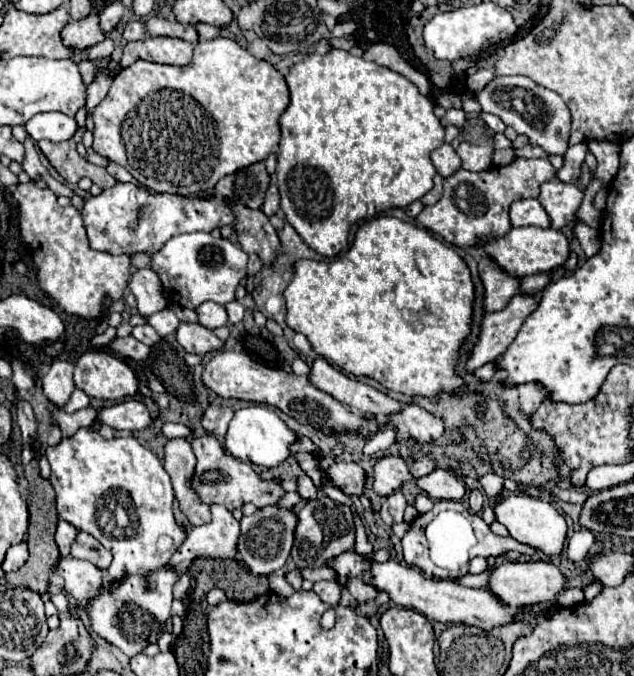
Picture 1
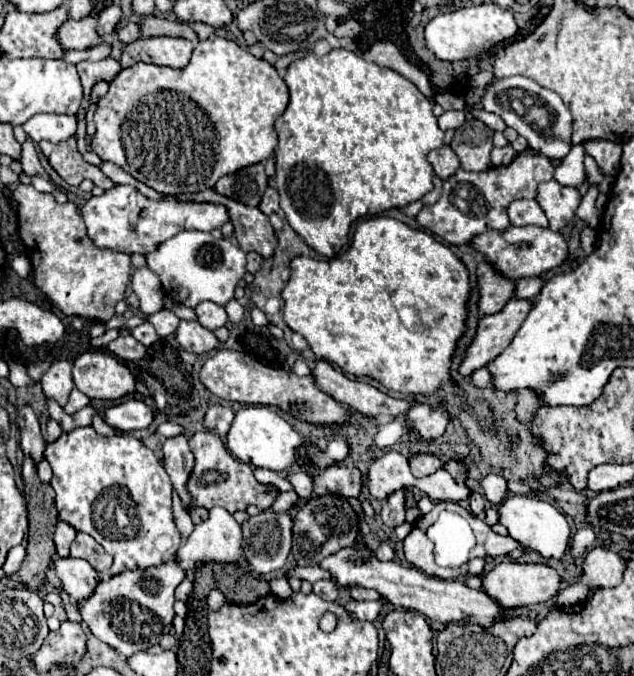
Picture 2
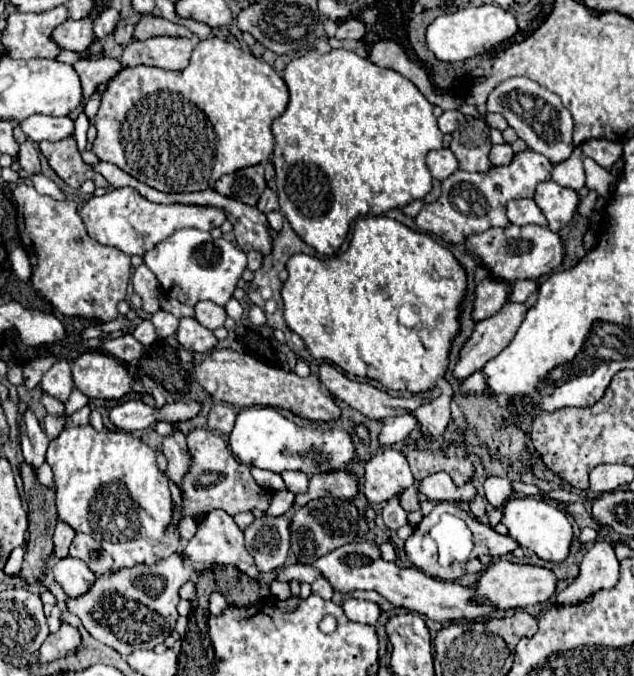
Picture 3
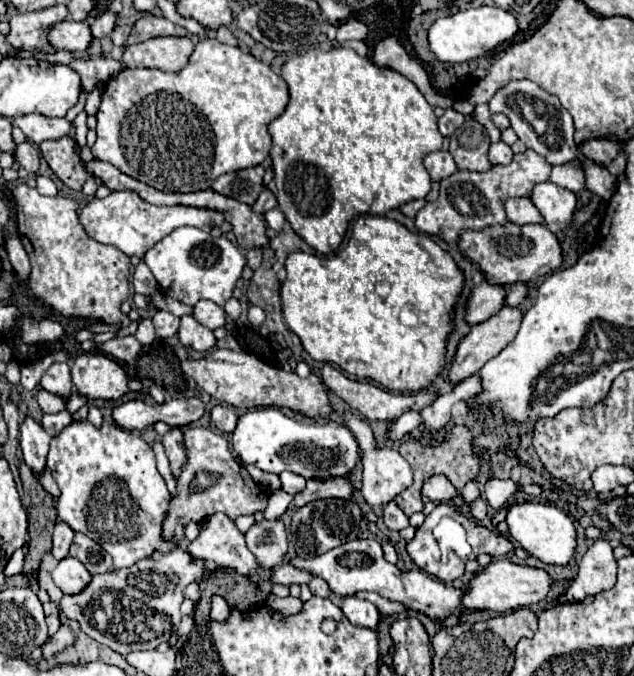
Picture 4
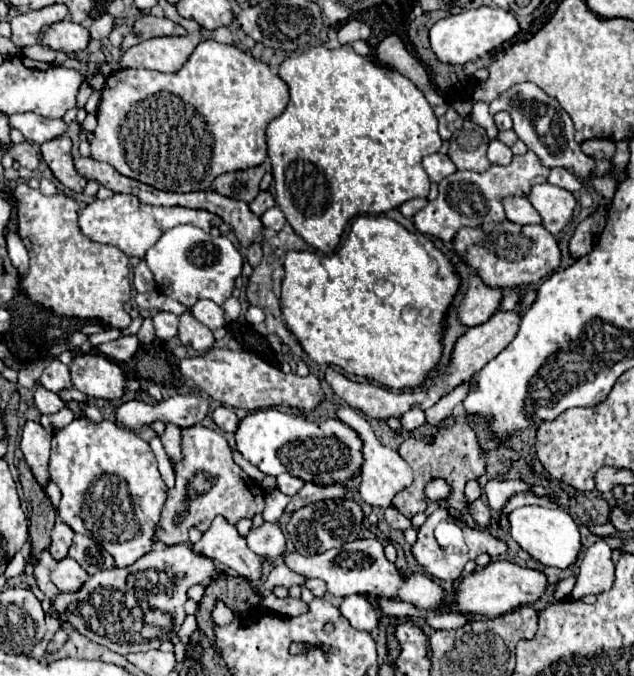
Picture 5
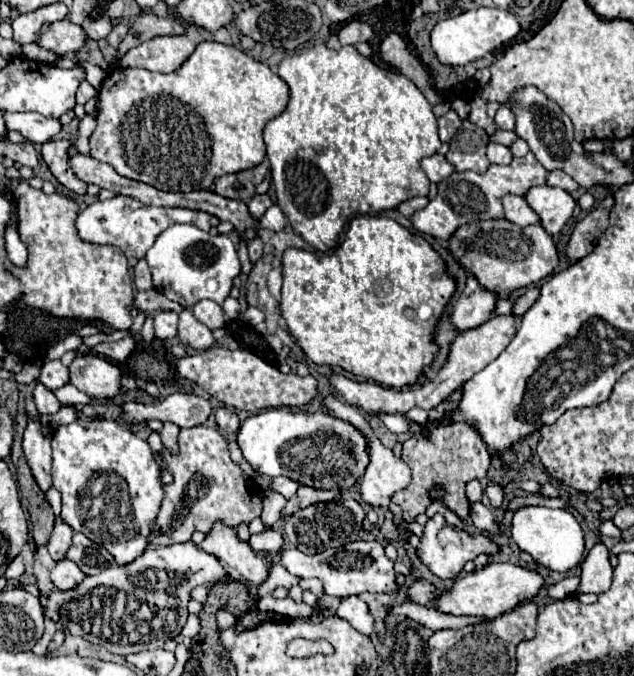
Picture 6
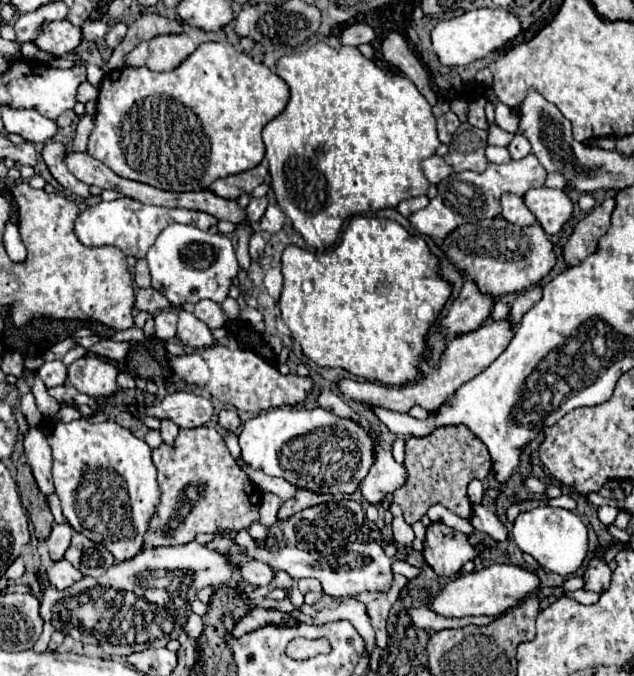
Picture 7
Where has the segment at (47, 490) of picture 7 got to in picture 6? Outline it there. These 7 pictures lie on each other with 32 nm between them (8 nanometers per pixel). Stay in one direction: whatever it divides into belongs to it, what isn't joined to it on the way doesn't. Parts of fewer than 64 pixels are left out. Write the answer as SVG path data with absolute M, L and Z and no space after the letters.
M28 422L24 440L22 440L24 456L28 460L28 466L40 486L42 492L48 492L52 488L52 452L50 452L50 430L44 428L40 422Z

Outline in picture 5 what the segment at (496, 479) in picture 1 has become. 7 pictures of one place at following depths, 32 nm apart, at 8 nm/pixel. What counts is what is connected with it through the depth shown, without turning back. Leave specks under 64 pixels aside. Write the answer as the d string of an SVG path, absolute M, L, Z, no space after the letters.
M490 480L484 486L484 492L488 496L490 508L492 510L500 510L502 504L506 502L506 498L510 498L514 492L530 492L530 488L532 488L532 484L522 482L522 480L504 480L504 482Z

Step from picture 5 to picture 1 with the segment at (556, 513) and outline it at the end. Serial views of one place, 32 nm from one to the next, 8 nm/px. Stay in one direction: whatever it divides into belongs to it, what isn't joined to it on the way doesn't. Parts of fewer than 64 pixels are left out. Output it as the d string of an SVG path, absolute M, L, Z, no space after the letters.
M512 494L512 496L502 498L502 502L498 502L494 506L494 512L496 512L496 520L508 528L508 532L514 540L518 540L526 546L532 546L534 550L544 552L546 556L562 554L564 542L568 536L568 526L566 526L564 516L550 502L532 498L528 494Z

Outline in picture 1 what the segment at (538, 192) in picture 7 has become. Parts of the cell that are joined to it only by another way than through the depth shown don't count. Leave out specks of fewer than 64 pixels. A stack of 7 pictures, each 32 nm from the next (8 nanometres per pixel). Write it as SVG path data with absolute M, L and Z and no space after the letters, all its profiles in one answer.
M552 178L540 186L538 202L546 210L550 218L550 228L560 230L568 222L574 220L576 210L582 202L582 190L574 184L560 184L560 180Z

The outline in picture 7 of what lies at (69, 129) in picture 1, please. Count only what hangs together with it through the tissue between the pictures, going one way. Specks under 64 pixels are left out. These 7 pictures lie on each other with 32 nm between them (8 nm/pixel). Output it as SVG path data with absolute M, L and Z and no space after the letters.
M2 106L2 120L4 120L4 132L6 134L20 134L26 142L46 142L50 140L58 126L54 120L44 118L36 110L28 108L10 108Z

